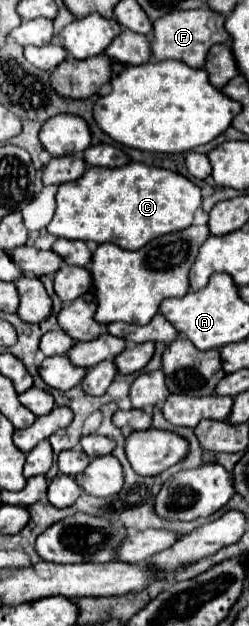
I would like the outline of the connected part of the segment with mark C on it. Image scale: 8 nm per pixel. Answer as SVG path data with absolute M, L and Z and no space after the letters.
M140 162L114 170L92 166L82 178L58 188L56 212L46 230L56 238L112 242L124 250L140 250L158 236L188 228L200 204L200 188L176 172Z

